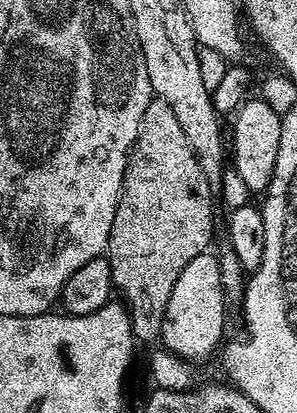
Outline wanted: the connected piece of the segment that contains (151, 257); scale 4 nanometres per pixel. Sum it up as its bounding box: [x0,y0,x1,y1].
[107,96,214,342]

